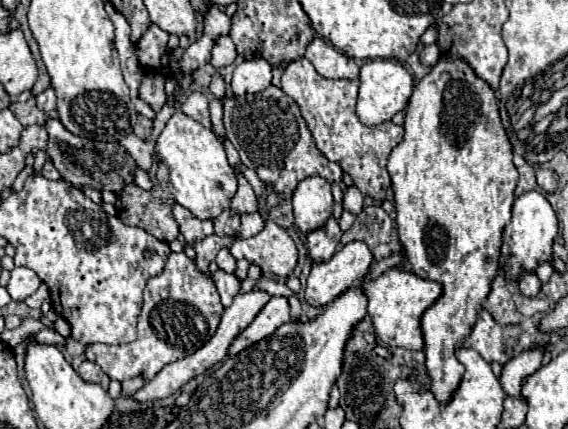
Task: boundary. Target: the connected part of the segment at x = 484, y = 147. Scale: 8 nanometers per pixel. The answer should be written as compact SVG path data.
M440 59L428 75L420 79L408 101L404 139L392 149L388 173L394 187L398 235L406 251L410 269L428 281L442 285L442 297L424 313L424 353L432 379L432 393L438 401L448 401L462 379L462 365L454 351L470 333L472 323L490 293L490 283L500 267L502 231L510 223L518 171L512 163L512 145L500 123L494 89L480 79L464 59Z

